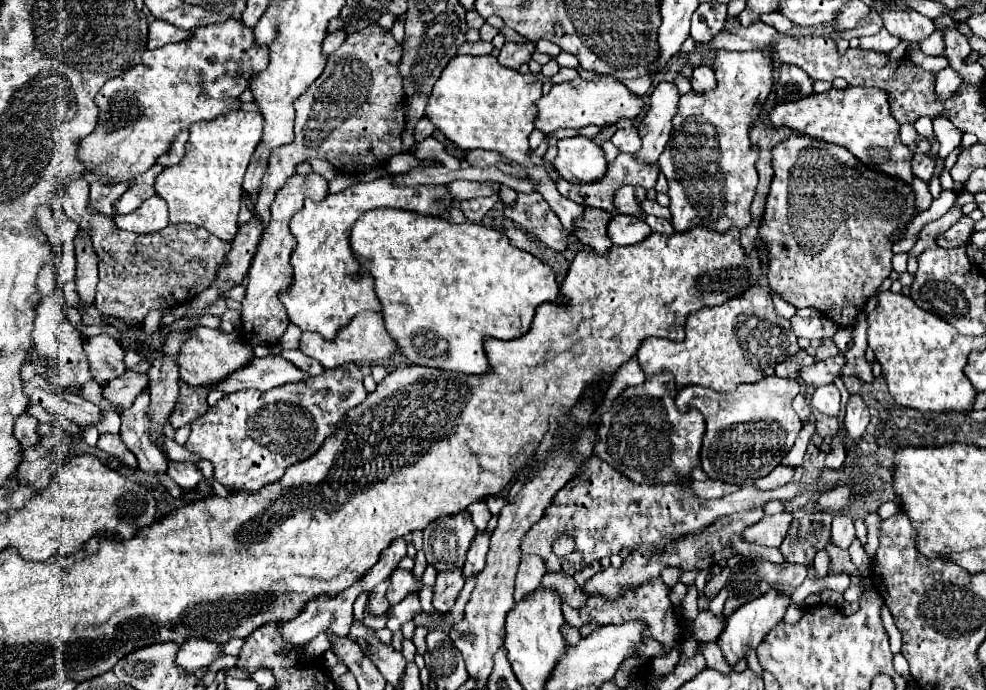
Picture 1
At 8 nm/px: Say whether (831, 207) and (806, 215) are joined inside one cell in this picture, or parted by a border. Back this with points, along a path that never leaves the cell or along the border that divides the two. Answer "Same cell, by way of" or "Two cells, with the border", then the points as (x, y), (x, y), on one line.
Same cell, by way of (820, 215)

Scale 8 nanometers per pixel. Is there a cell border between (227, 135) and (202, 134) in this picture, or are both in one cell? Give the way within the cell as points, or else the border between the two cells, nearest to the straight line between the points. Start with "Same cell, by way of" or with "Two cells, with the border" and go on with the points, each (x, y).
Same cell, by way of (215, 136)

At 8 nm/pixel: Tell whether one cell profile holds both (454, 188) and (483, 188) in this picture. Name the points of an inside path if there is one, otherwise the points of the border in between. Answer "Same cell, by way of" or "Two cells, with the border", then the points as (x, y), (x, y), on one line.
Same cell, by way of (468, 190)

